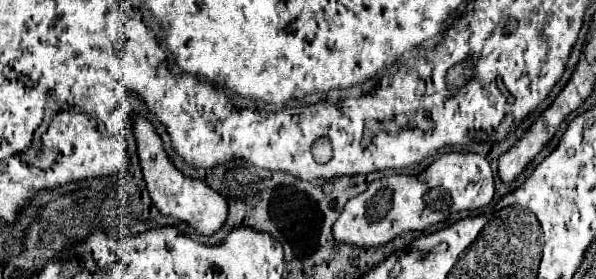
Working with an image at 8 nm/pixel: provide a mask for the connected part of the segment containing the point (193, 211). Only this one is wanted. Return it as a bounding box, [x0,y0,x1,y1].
[131,115,227,235]

